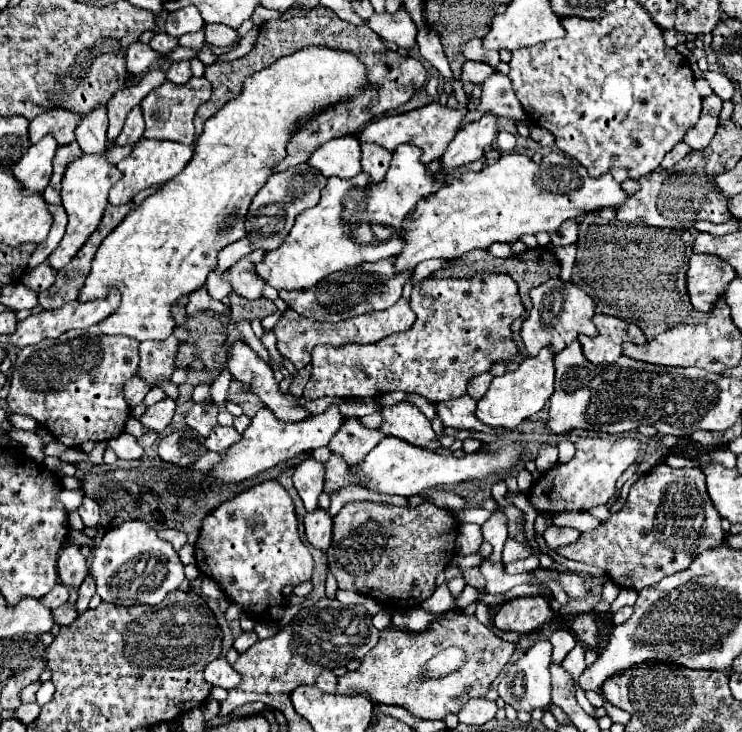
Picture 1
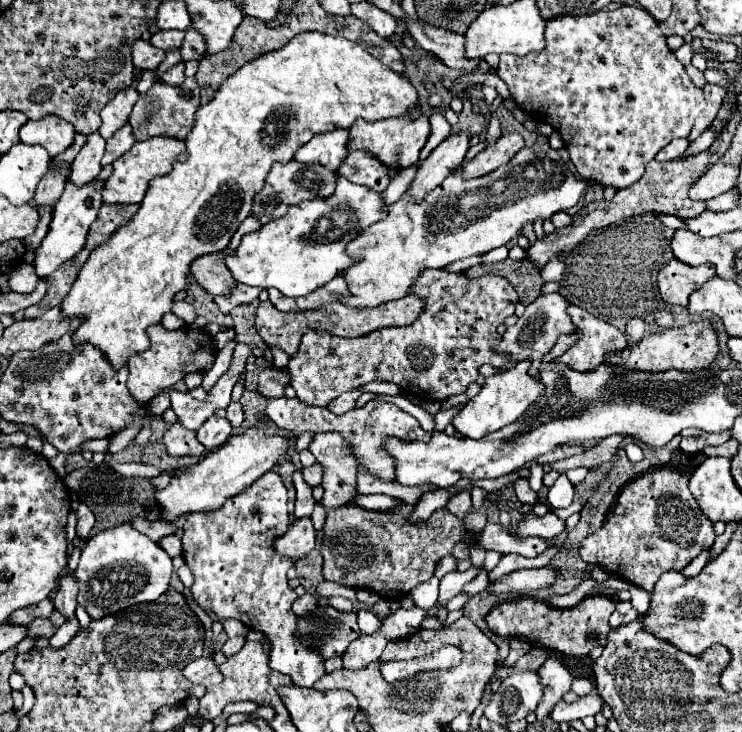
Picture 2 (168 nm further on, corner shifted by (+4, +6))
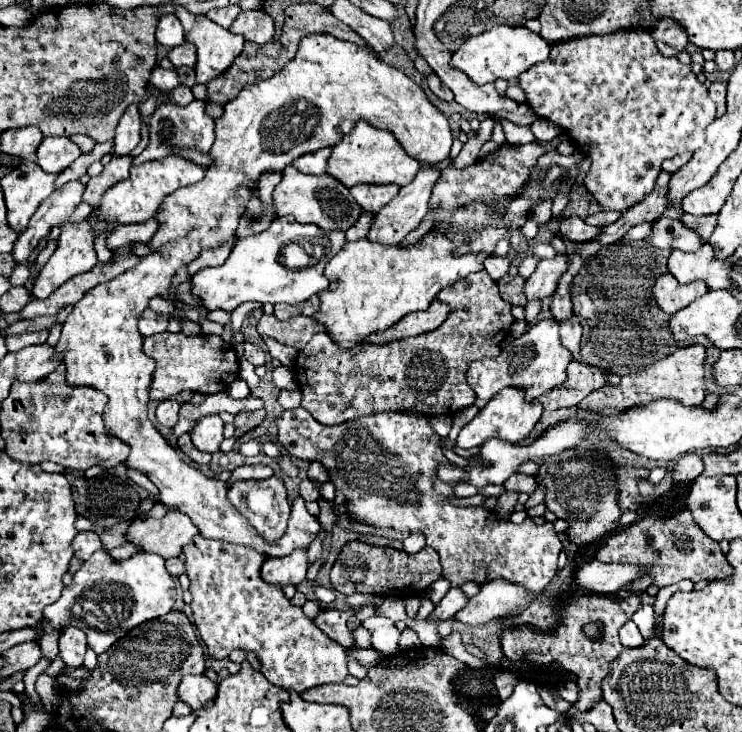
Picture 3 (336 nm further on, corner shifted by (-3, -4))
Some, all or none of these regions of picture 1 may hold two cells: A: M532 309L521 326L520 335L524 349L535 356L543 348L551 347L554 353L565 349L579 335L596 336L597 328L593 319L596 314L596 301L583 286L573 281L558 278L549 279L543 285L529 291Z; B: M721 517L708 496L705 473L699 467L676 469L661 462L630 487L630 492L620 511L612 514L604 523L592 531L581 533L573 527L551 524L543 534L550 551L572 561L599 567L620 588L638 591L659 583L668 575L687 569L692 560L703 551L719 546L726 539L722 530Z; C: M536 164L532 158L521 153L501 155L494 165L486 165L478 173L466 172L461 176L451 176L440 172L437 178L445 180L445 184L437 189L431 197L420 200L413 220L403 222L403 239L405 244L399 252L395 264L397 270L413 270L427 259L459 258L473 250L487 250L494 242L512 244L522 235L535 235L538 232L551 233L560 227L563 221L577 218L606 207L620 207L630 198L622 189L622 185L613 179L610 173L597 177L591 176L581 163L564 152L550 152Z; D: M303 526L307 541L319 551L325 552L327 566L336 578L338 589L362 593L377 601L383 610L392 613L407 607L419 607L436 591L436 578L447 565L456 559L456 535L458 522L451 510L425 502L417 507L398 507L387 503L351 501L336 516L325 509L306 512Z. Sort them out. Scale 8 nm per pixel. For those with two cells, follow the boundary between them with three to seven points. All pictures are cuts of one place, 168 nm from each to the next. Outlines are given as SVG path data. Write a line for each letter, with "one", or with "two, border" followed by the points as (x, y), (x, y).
A: one
B: two, border (581, 533), (570, 544), (551, 548)
C: one
D: two, border (333, 516), (332, 535), (326, 552)

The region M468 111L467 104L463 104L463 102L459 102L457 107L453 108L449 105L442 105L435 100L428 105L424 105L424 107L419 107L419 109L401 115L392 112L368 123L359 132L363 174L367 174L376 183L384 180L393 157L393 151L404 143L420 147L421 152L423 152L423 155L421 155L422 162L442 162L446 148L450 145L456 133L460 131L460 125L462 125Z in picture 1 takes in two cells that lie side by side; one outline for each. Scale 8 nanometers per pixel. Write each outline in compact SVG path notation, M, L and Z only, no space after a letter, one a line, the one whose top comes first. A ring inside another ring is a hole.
M435 100L428 103L428 105L424 105L424 107L419 107L419 109L414 109L401 115L392 112L382 118L375 119L360 130L359 140L361 142L379 143L391 152L404 143L412 144L420 147L421 152L423 152L423 155L421 155L422 162L442 162L446 148L450 145L456 133L460 131L460 125L462 125L462 121L464 121L468 111L467 104L463 104L463 102L459 102L457 107L453 108L449 107L449 105L442 105L442 103Z
M361 142L361 166L363 174L378 183L384 180L388 172L393 152L388 151L379 143Z

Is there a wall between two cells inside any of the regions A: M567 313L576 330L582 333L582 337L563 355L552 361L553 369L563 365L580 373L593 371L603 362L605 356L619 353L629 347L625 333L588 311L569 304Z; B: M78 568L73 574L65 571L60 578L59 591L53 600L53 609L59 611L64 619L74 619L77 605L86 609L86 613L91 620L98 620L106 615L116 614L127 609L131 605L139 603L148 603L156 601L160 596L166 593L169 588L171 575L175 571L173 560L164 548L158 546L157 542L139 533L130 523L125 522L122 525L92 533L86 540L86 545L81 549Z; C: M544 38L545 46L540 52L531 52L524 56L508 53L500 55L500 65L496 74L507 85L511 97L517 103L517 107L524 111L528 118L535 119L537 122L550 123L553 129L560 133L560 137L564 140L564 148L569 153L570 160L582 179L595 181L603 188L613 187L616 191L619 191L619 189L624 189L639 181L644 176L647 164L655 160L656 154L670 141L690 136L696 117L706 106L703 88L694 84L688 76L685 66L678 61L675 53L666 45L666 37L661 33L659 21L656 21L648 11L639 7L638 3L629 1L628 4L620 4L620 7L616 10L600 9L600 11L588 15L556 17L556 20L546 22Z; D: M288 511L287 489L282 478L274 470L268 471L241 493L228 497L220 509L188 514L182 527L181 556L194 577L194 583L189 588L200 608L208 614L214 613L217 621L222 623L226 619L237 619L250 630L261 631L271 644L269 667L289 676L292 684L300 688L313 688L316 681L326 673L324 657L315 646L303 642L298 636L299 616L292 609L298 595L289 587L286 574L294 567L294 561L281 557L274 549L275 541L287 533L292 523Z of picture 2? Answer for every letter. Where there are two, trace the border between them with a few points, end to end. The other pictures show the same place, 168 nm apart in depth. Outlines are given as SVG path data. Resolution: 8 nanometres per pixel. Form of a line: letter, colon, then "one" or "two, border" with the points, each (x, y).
A: one
B: two, border (73, 574), (72, 576), (78, 584), (78, 591), (75, 597), (77, 604)
C: one
D: one

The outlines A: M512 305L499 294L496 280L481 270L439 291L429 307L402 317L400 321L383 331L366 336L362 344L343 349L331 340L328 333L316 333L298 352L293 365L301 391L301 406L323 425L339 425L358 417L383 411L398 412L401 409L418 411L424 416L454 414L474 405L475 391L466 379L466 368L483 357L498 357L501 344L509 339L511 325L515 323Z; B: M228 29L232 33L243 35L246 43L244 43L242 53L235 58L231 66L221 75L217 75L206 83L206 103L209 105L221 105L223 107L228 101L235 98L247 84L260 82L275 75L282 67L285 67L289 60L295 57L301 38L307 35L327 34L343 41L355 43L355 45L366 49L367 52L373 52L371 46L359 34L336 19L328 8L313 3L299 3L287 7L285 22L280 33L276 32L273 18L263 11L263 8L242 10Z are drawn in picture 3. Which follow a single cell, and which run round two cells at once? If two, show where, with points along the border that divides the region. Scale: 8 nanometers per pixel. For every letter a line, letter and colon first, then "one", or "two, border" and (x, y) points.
A: two, border (435, 298), (448, 307), (448, 312), (434, 329), (382, 344), (363, 341)
B: two, border (277, 33), (271, 40), (262, 44), (246, 40)

